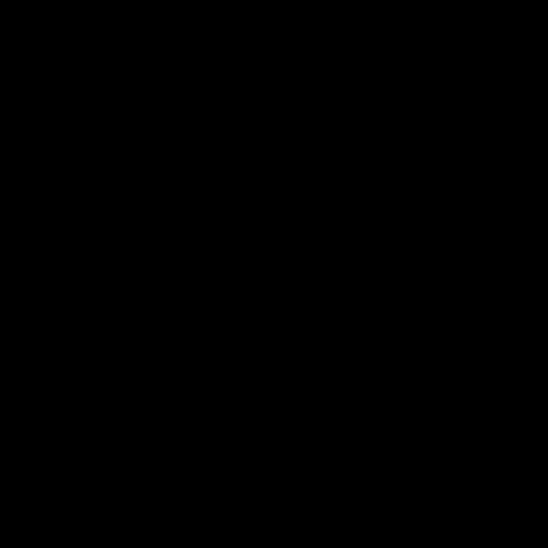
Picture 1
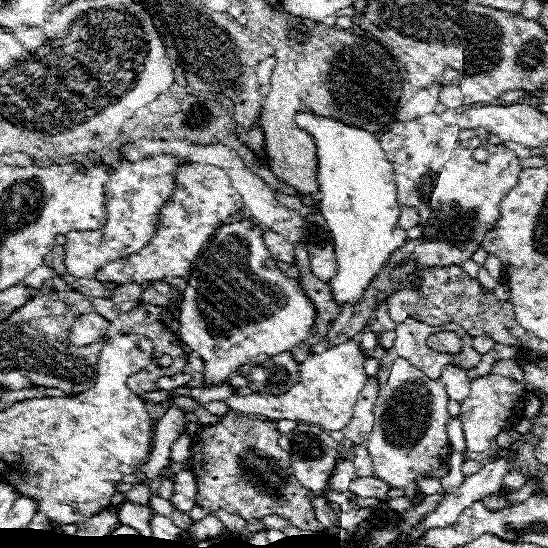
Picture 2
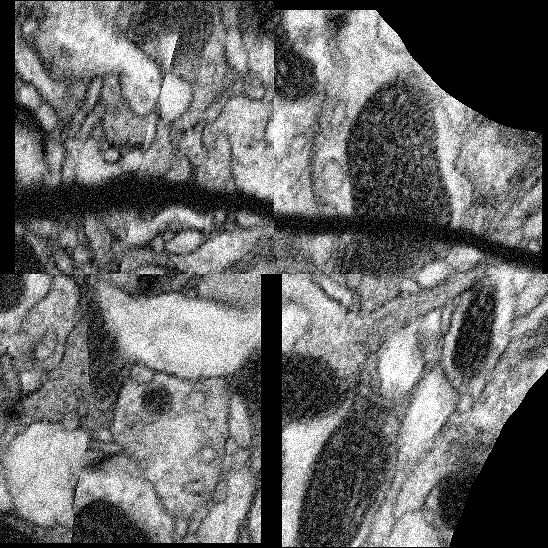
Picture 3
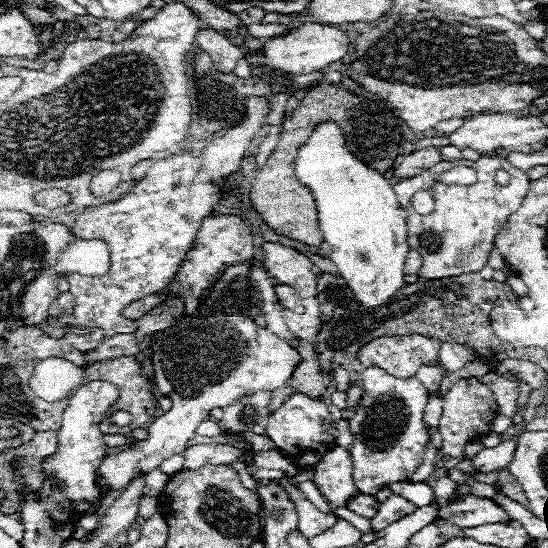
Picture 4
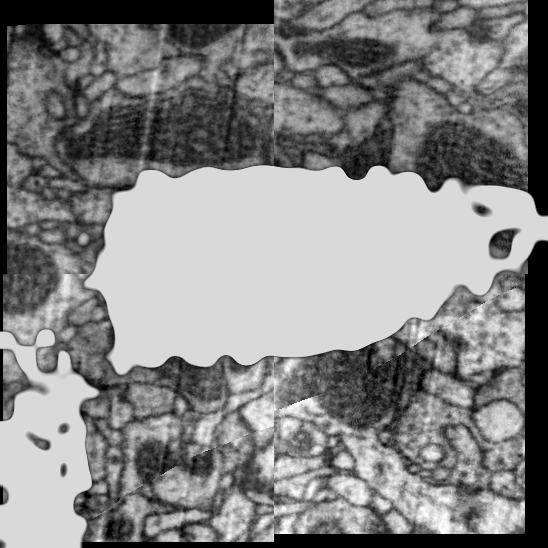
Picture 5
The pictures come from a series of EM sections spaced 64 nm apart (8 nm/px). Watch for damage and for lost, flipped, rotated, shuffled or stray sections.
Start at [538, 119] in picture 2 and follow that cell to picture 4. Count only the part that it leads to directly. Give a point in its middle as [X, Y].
[525, 135]

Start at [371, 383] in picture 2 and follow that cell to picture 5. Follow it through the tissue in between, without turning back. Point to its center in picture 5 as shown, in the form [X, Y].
[237, 514]

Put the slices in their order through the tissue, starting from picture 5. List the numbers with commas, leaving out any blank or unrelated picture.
5, 4, 3, 2

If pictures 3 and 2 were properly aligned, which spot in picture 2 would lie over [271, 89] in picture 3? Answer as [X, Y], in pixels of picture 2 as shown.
[51, 238]

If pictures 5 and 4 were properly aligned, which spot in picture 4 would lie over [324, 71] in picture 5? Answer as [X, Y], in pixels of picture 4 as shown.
[261, 9]

